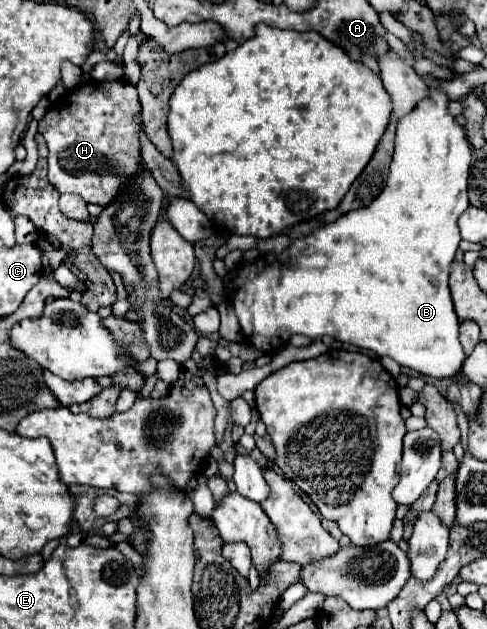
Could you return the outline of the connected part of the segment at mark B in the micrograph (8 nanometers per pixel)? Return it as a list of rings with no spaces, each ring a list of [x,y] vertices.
[[[429,86],[429,92],[431,96],[427,100],[419,102],[411,114],[397,122],[395,154],[385,190],[367,208],[351,210],[335,222],[291,240],[291,246],[281,254],[269,254],[241,266],[241,280],[241,268],[227,272],[223,286],[231,296],[241,334],[257,350],[265,354],[281,350],[293,334],[303,334],[311,340],[333,336],[339,342],[389,356],[397,364],[433,378],[451,378],[461,370],[465,354],[459,344],[459,322],[453,310],[447,276],[461,240],[457,218],[469,206],[467,176],[471,148],[463,128],[447,112],[449,98],[433,86]]]

